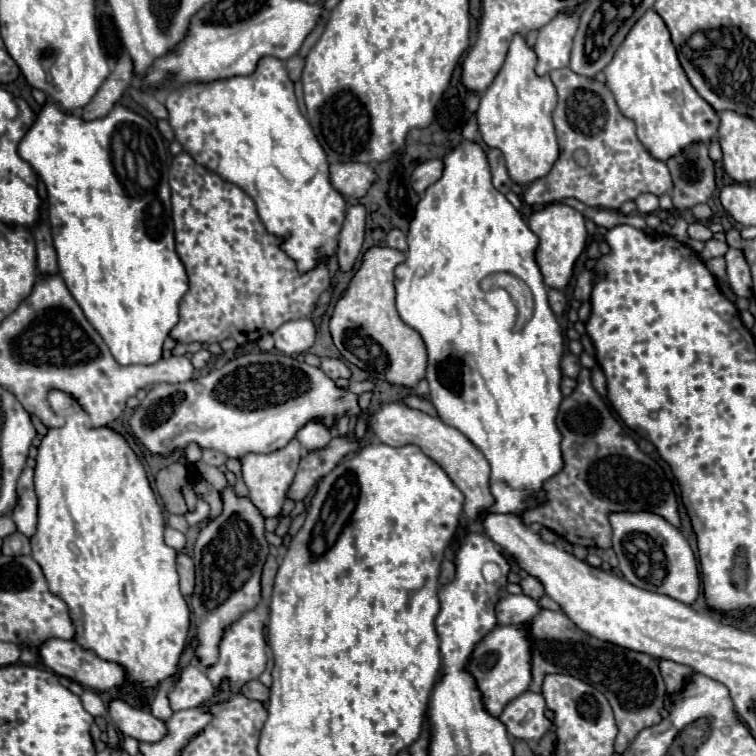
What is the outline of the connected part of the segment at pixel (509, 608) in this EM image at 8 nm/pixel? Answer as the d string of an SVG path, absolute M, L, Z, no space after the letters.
M517 594L517 596L501 596L499 602L495 604L495 616L497 616L497 626L517 626L523 624L525 620L533 618L541 608L537 606L537 600Z

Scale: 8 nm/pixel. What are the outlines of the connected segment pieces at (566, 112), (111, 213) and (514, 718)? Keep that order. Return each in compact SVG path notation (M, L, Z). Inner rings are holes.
M557 68L549 76L559 94L553 122L561 152L551 172L525 188L523 202L551 204L575 198L591 208L619 210L623 202L635 200L641 192L661 196L673 188L669 168L663 160L653 158L639 142L635 124L629 118L623 118L605 84L595 78L577 76L571 68Z
M45 102L43 108L39 110L39 114L35 116L35 122L33 122L31 130L19 142L19 156L35 168L35 172L39 174L39 178L45 182L45 188L47 188L49 224L51 224L51 228L55 226L55 230L51 230L51 232L53 232L53 244L55 244L55 250L57 250L57 256L59 256L59 276L65 280L69 292L73 294L73 298L81 306L85 318L101 334L101 338L105 340L105 344L109 346L111 354L115 356L115 360L119 364L153 364L161 358L163 342L169 336L169 330L173 328L173 324L177 324L179 300L189 290L185 268L183 268L183 264L181 264L181 260L175 252L173 222L171 222L171 200L169 200L171 188L169 188L169 182L167 182L169 158L167 158L167 148L165 148L163 136L159 134L159 130L147 118L143 118L141 114L129 110L127 106L121 106L121 104L115 104L113 110L105 118L97 118L97 120L83 120L79 116L65 114L59 108L61 108L59 104Z
M523 692L513 698L503 708L499 720L505 724L509 736L529 742L537 742L551 726L551 722L545 720L545 700L533 692Z

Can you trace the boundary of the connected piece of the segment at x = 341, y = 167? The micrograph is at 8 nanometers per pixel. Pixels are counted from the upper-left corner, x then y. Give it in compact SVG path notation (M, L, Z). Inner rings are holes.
M333 162L329 166L329 180L333 188L345 196L361 198L375 182L375 172L369 164L361 162Z

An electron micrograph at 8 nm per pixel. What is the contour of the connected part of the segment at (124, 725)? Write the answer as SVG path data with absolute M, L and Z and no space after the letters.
M121 698L109 702L109 716L123 736L131 736L139 742L157 742L165 736L163 720Z

